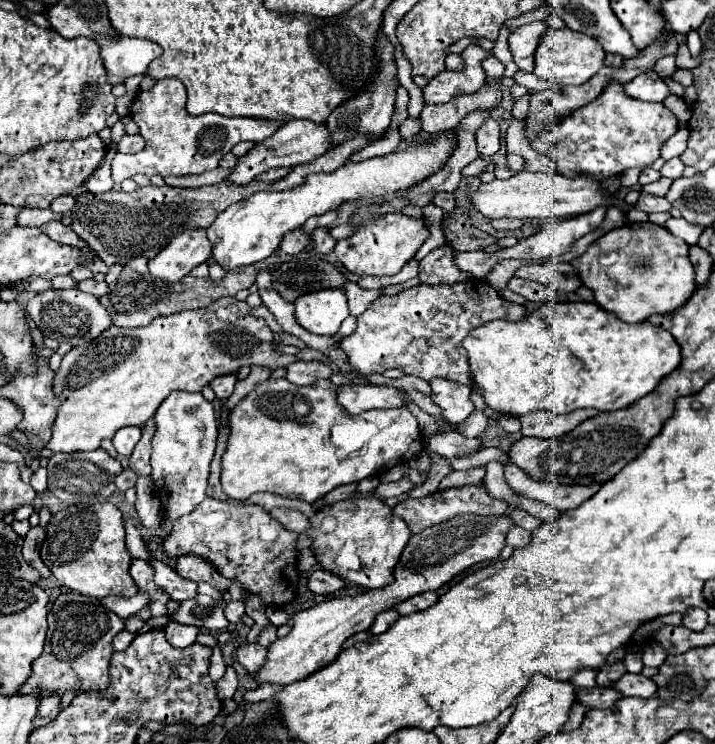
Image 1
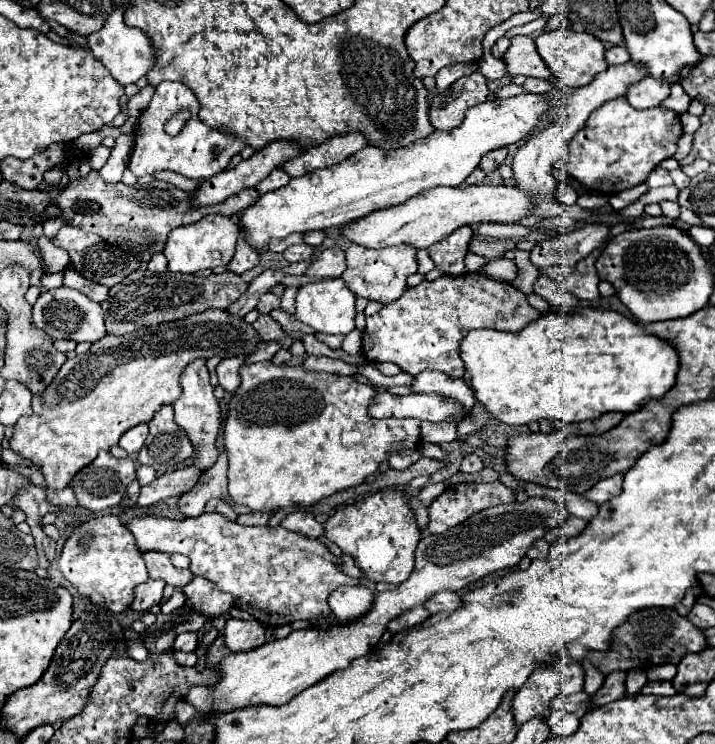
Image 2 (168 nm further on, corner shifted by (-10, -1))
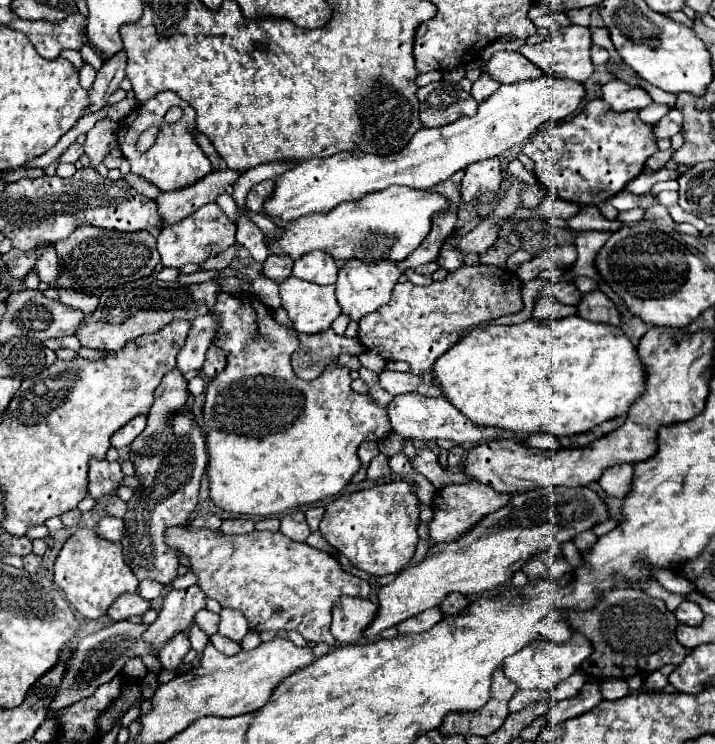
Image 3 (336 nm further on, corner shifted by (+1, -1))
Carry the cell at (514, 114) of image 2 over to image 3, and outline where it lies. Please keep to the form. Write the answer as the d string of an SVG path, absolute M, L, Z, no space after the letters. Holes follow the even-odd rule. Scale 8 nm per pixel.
M542 75L530 81L518 81L512 85L500 85L484 103L480 103L476 115L436 129L424 127L416 131L404 151L396 155L382 157L362 151L342 151L326 159L300 161L294 169L286 171L276 181L272 199L264 203L264 209L268 217L298 219L308 213L330 211L338 203L360 199L360 195L368 195L390 185L430 189L452 177L456 171L466 169L470 163L496 157L502 151L520 145L542 123L566 119L578 109L584 95L584 83L550 75Z

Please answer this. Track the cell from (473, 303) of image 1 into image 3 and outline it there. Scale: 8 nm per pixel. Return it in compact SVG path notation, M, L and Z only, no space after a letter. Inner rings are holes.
M492 265L460 267L444 281L434 281L426 287L408 281L398 283L392 291L392 299L360 321L358 339L368 351L382 355L386 361L410 363L412 373L420 375L432 371L434 361L444 355L468 327L522 311L520 289L522 281L516 273Z

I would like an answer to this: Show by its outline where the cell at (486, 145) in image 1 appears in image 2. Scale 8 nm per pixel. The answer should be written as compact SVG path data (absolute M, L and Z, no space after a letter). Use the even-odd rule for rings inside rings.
M507 147L493 149L493 151L489 151L487 155L483 155L483 159L481 159L479 167L481 167L483 171L491 173L491 171L495 171L495 169L505 161L505 157L507 157Z

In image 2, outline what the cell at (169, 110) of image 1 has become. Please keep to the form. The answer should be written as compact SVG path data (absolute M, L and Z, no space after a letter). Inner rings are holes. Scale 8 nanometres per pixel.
M163 81L161 85L157 85L149 107L139 117L139 129L135 131L135 149L129 159L131 173L135 177L143 177L147 173L159 173L169 169L189 179L209 179L225 171L231 157L237 155L247 143L229 131L211 129L209 125L201 123L197 117L197 111L199 111L199 103L193 91L189 91L183 83ZM181 111L189 111L191 117L185 121L179 135L171 137L165 133L165 123ZM181 167L187 167L187 171L181 171Z

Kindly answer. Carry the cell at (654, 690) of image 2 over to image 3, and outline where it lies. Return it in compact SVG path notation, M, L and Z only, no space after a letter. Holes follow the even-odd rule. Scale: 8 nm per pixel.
M668 665L666 669L660 669L660 671L656 671L656 673L650 673L648 677L646 677L646 681L644 681L644 687L648 687L648 689L660 689L660 687L666 687L668 685L668 677L670 677L670 673L676 669L676 665Z

